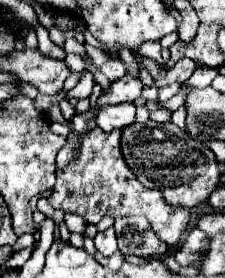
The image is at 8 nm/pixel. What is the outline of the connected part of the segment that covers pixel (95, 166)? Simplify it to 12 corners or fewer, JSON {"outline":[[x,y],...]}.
{"outline":[[121,130],[83,136],[47,200],[89,224],[141,214],[181,242],[189,208],[137,180]]}

